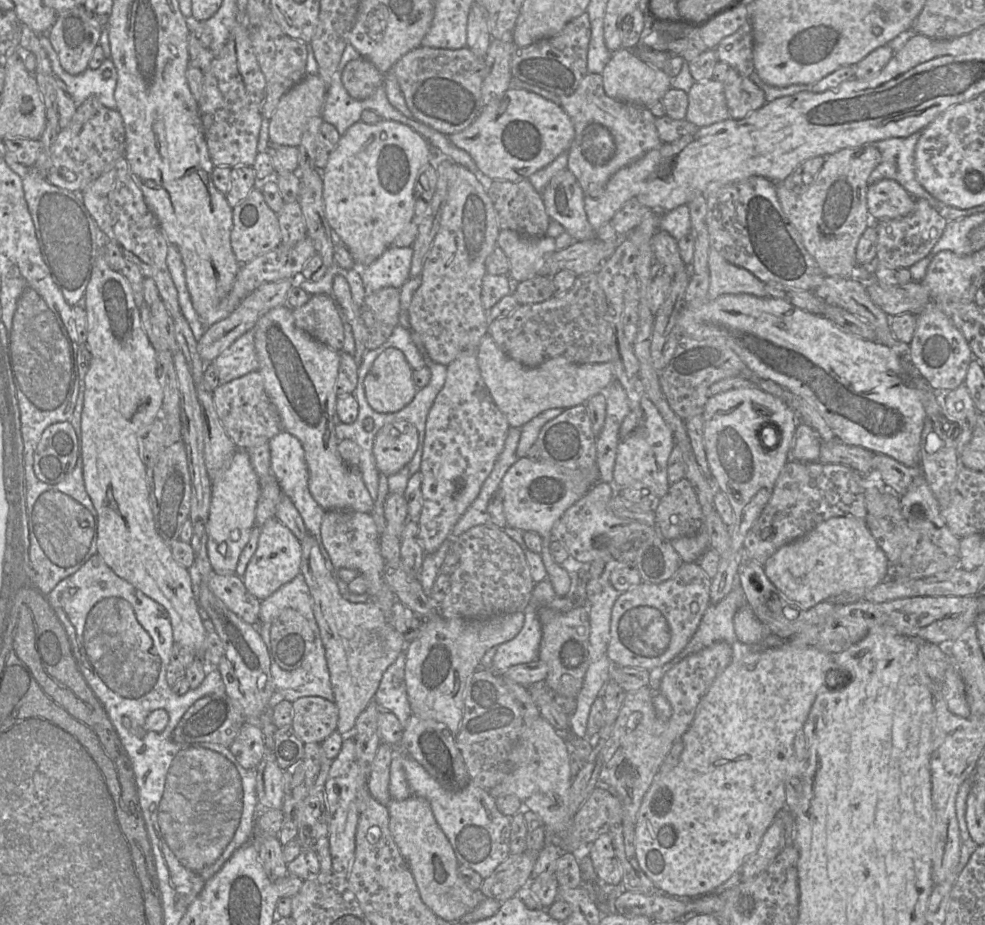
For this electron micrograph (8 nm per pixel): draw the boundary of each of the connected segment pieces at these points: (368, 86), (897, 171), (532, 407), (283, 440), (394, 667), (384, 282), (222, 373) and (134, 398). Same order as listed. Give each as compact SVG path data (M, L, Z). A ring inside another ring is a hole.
M361 56L345 65L341 81L352 98L365 100L384 83L384 74L372 62Z
M921 132L908 137L893 137L872 145L881 154L881 161L869 176L869 184L883 179L898 182L914 199L925 199L944 217L947 207L932 197L919 183L915 173L915 147Z
M487 333L482 337L475 355L481 377L510 427L521 428L540 413L552 408L568 409L585 405L592 396L606 392L614 379L610 361L577 364L557 356L535 367L525 366L507 356Z
M282 430L269 441L271 470L277 479L281 490L294 504L300 513L308 534L312 535L317 544L322 544L320 527L326 510L324 510L313 498L309 490L309 473L305 460L304 449L297 437L286 430Z
M406 648L385 670L374 695L374 701L381 710L393 713L404 728L412 711L405 683Z
M390 246L373 263L361 268L361 279L366 295L382 288L401 288L410 278L413 249Z
M254 329L241 335L212 363L218 370L221 385L258 370L259 362L254 344Z
M103 254L94 262L84 297L86 299L85 344L91 352L89 369L85 375L84 404L81 414L83 478L98 516L97 554L116 575L123 578L149 598L162 605L169 613L174 643L188 646L202 658L207 631L198 613L186 568L176 562L170 546L160 537L150 505L146 466L140 456L143 430L162 412L163 389L158 376L158 361L141 323L129 282L108 266Z

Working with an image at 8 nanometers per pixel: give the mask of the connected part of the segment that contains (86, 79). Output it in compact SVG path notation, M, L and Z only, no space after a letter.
M47 35L40 37L40 43L48 55L55 78L65 83L77 108L88 98L96 97L103 106L116 109L114 91L118 74L110 58L105 58L97 69L87 68L78 75L71 75L62 68L59 57Z

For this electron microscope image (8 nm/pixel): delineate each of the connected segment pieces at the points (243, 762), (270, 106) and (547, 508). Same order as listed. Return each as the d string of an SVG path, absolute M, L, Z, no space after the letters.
M245 723L229 750L243 768L255 770L261 762L264 752L262 730L257 726Z
M272 16L264 19L258 27L250 28L250 37L254 53L266 80L262 115L269 120L276 110L281 97L308 74L306 71L307 43L288 36Z
M521 457L510 466L503 476L499 490L507 525L519 531L533 531L542 540L542 558L547 577L558 596L567 596L570 590L570 577L567 571L556 563L550 553L551 529L560 516L583 495L575 491L574 483L562 471L563 468L545 461L532 461Z

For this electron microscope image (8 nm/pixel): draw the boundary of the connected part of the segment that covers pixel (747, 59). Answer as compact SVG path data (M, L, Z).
M750 23L723 38L715 48L719 61L726 62L741 75L750 77L755 72L753 61L753 32Z

